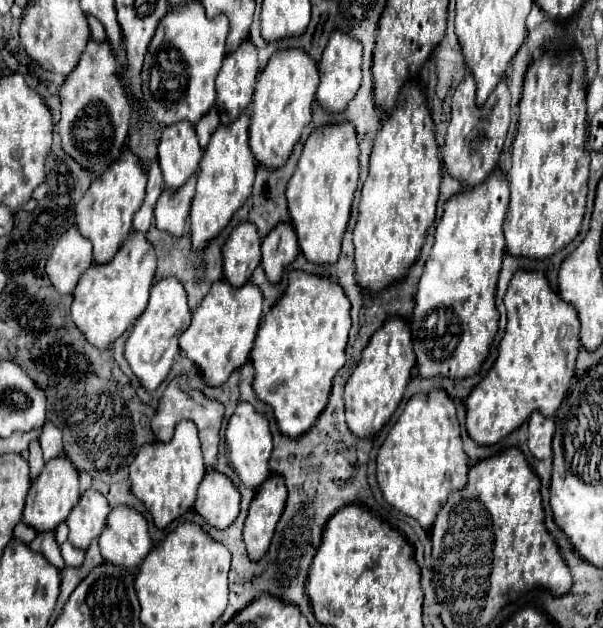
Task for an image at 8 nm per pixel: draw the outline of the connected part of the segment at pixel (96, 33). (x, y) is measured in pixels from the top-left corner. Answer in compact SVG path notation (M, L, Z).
M95 16L89 18L89 24L91 24L91 38L93 38L95 42L105 42L105 40L107 40L107 34L105 34L105 30L103 30L103 24L101 24Z

